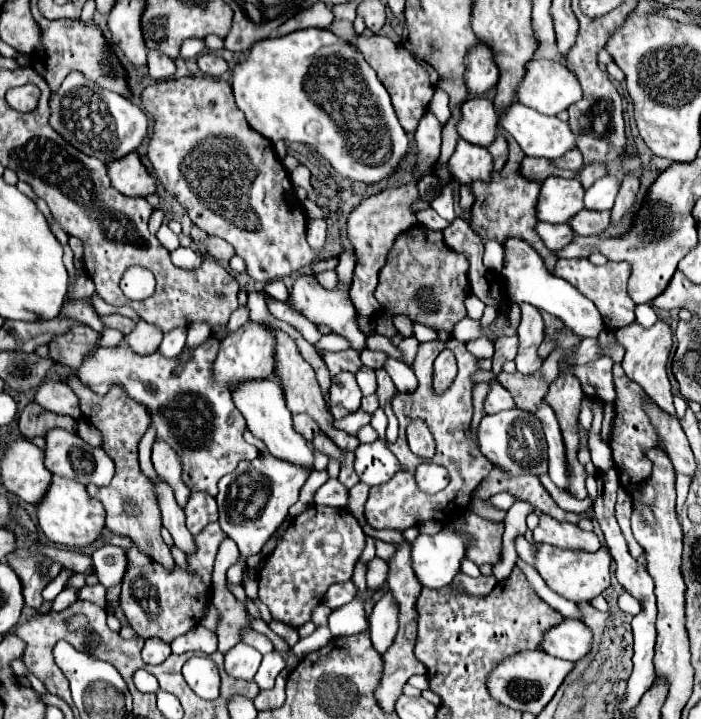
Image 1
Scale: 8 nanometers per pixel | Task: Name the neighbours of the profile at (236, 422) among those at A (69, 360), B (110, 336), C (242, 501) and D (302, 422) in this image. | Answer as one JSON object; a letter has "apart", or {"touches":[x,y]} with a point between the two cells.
{"A":{"touches":[84,359]},"B":{"touches":[111,347]},"C":{"touches":[232,471]},"D":"apart"}

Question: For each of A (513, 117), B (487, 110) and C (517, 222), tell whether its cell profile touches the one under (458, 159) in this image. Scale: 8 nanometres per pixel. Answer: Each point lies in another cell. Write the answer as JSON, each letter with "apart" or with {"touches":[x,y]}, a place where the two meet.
{"A":"apart","B":{"touches":[472,143]},"C":{"touches":[483,181]}}

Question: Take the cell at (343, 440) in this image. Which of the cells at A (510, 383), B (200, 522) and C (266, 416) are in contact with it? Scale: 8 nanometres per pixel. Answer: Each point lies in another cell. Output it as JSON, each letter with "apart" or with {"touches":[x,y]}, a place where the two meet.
{"A":"apart","B":"apart","C":{"touches":[283,396]}}

